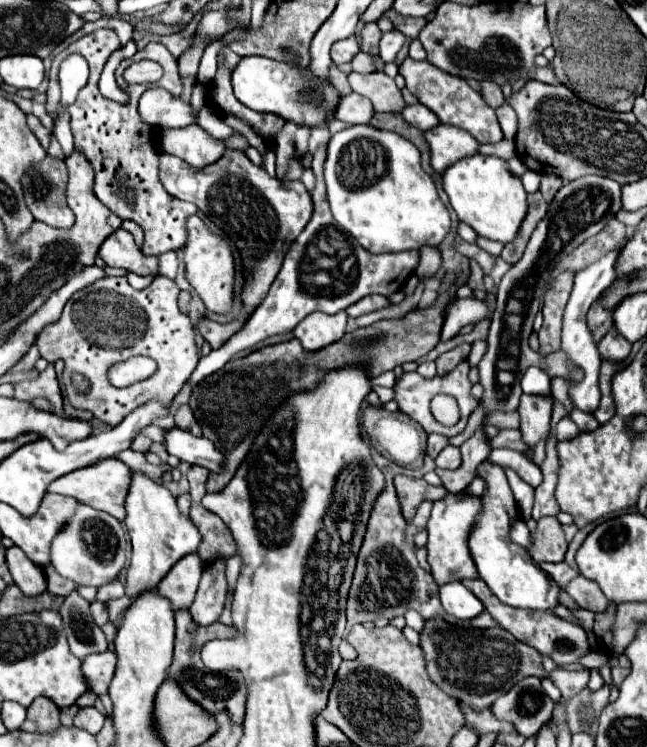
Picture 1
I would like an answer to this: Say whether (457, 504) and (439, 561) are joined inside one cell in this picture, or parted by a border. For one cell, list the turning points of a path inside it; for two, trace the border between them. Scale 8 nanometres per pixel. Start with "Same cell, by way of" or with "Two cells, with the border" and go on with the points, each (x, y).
Same cell, by way of (453, 533)

